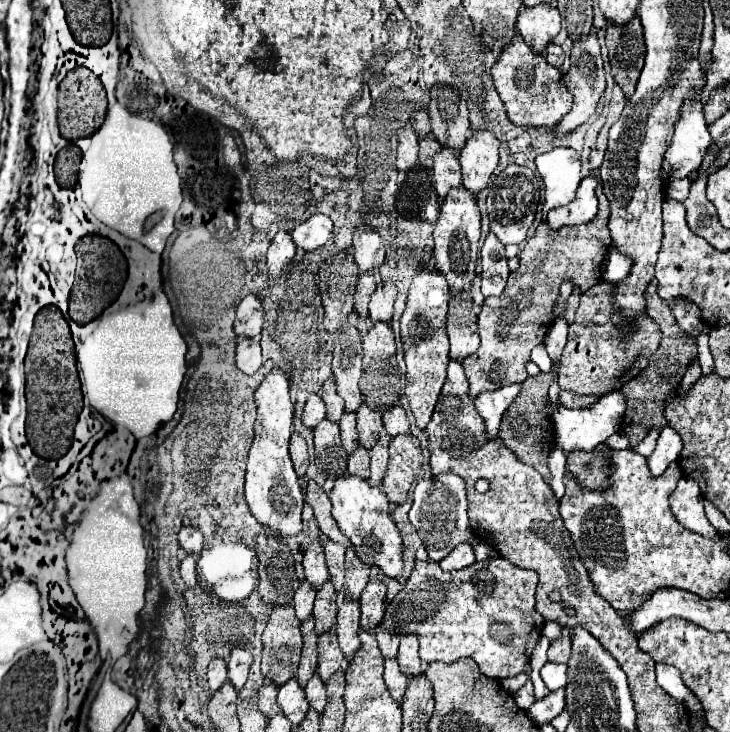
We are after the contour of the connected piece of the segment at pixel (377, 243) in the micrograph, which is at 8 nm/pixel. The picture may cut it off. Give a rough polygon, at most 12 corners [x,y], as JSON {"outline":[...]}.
{"outline":[[356,230],[354,260],[362,272],[384,264],[374,230]]}

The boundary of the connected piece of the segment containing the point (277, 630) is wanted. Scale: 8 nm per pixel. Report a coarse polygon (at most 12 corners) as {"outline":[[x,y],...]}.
{"outline":[[292,606],[274,608],[262,634],[262,674],[280,688],[302,650]]}

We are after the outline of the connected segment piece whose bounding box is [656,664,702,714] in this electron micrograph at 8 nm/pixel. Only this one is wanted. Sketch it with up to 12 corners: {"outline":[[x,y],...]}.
{"outline":[[656,664],[656,682],[692,714],[702,712],[674,666]]}

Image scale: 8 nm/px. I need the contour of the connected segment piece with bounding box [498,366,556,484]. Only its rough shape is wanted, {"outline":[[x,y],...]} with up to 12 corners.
{"outline":[[556,366],[524,380],[500,434],[548,484],[556,446],[546,414]]}

